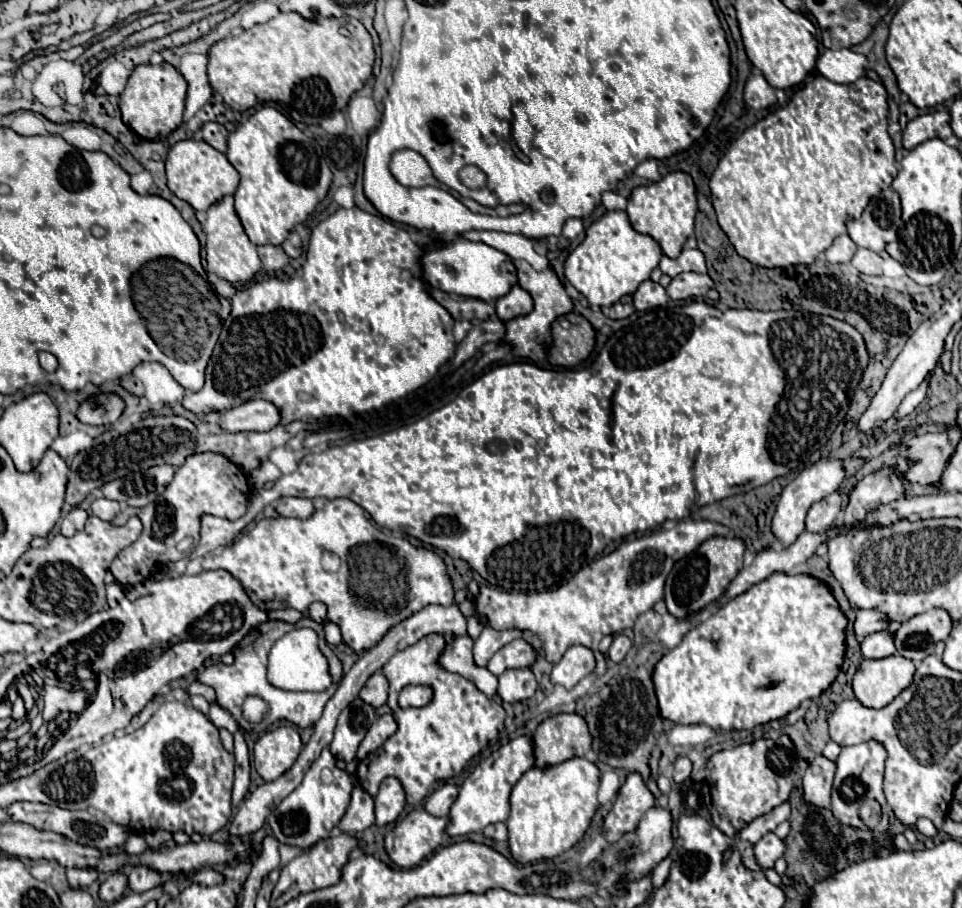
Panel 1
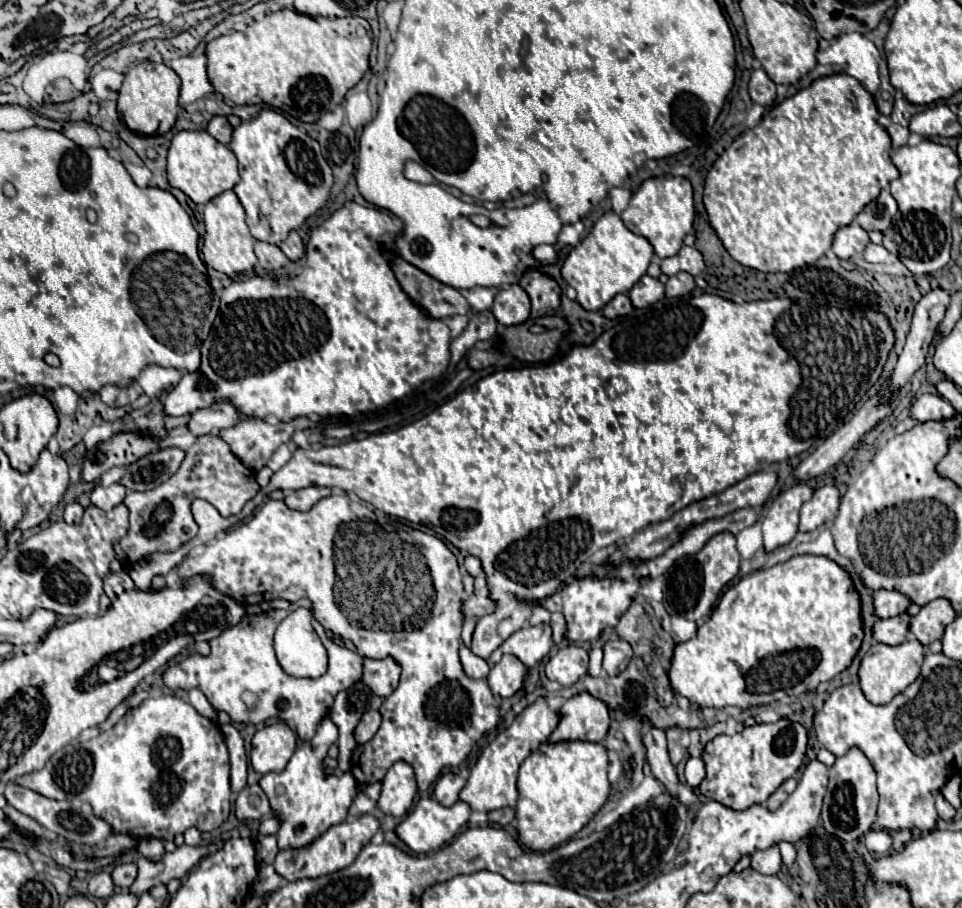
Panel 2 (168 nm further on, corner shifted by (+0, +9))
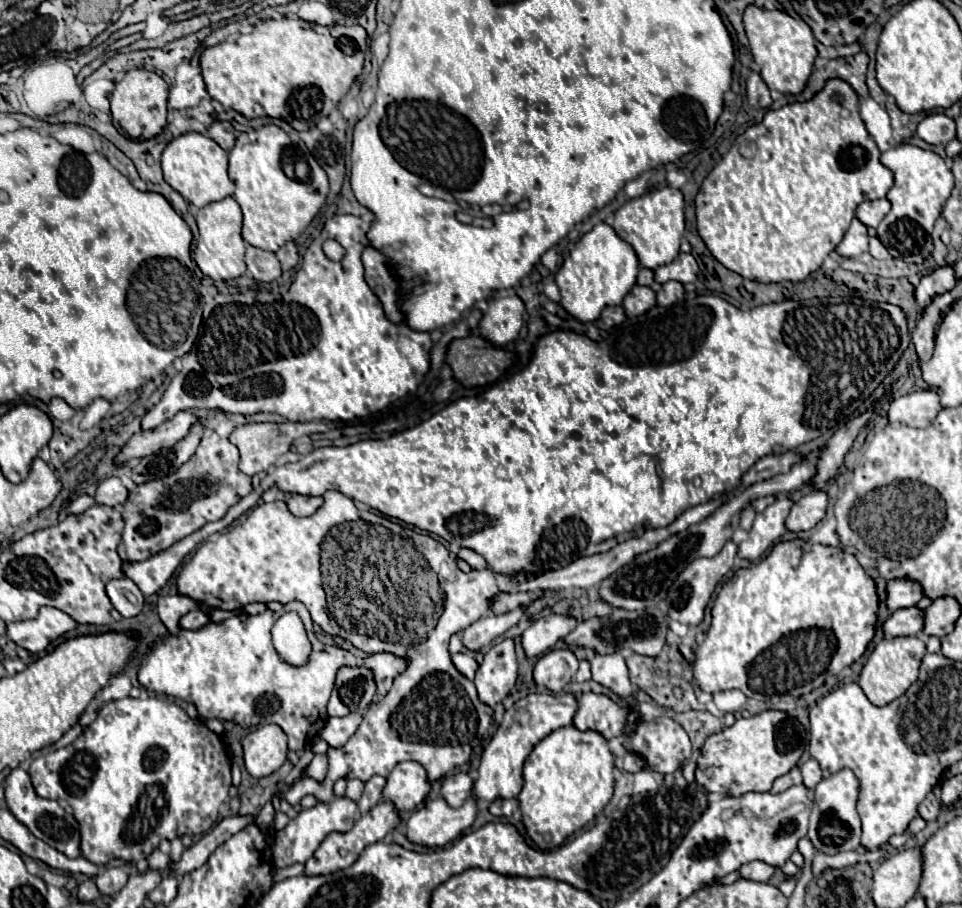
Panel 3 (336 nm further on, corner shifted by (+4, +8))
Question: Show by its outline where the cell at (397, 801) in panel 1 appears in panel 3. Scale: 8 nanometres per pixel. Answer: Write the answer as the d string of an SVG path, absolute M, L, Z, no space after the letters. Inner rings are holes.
M401 762L387 776L383 796L395 804L399 812L415 810L431 792L427 772L417 762Z

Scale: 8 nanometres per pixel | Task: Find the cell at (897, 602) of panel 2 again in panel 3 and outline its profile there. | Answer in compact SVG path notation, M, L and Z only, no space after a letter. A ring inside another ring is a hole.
M907 576L887 582L887 606L891 612L899 608L915 606L921 598L923 598L921 584L917 584L915 580L909 580Z

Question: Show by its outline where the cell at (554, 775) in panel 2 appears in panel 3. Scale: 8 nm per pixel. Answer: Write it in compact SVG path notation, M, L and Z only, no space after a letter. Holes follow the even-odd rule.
M565 726L543 738L525 760L523 768L525 784L521 794L517 796L523 812L523 824L531 840L541 850L553 850L561 846L571 834L581 830L587 822L591 822L613 796L613 782L615 782L613 768L615 768L615 756L609 750L609 742L599 732L593 730L581 732L575 726Z

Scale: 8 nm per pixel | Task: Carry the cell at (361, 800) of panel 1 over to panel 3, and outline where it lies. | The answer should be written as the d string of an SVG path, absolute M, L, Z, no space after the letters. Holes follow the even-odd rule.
M373 776L373 778L365 784L363 796L361 796L361 800L357 802L361 814L369 812L369 810L381 800L381 792L383 792L383 788L385 788L385 778L383 778L383 776Z

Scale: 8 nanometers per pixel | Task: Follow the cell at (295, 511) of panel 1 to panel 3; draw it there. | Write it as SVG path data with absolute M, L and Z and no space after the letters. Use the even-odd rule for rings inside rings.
M291 496L291 500L287 502L291 514L295 516L311 516L319 506L323 504L323 498L321 496Z

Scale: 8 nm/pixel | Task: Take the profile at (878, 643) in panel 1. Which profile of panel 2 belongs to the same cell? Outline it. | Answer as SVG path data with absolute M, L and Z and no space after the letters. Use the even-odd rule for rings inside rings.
M897 615L893 619L877 619L873 625L873 639L885 645L899 645L909 631L909 615Z

